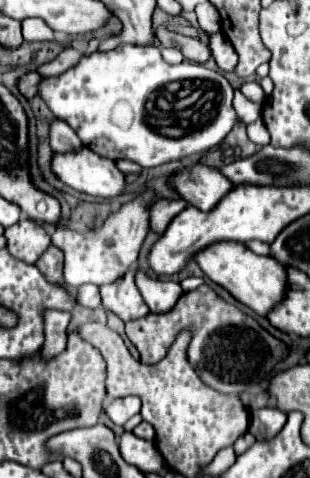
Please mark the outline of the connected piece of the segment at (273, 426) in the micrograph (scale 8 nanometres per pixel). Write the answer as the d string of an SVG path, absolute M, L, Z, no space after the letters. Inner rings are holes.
M259 408L251 410L251 422L249 422L249 432L257 440L269 440L275 436L283 426L285 426L287 414L281 412L279 408Z

